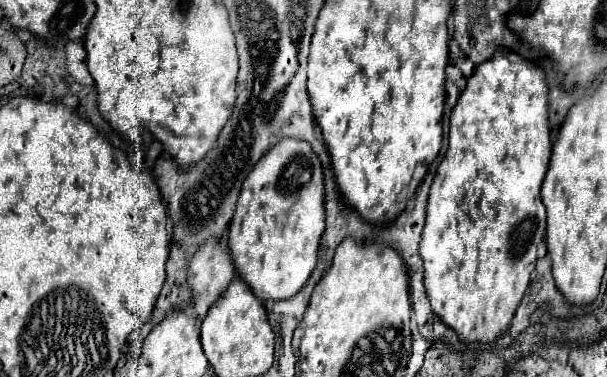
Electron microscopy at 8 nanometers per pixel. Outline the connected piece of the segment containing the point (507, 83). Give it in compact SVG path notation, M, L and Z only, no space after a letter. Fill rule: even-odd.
M504 51L502 55L488 59L488 63L480 63L476 71L472 73L472 77L468 79L468 85L462 91L456 107L452 109L450 145L442 163L438 165L438 171L430 187L428 213L426 213L426 223L424 223L422 241L420 241L420 257L424 261L424 287L432 305L432 311L444 321L444 325L456 331L462 343L492 343L500 335L504 335L510 329L512 317L530 285L530 273L536 267L536 249L538 249L538 243L544 239L544 231L546 231L546 209L540 199L540 185L548 171L550 149L552 145L550 145L550 123L548 123L548 87L546 87L544 71L532 61L526 61L516 53L508 53L508 61L504 61Z

